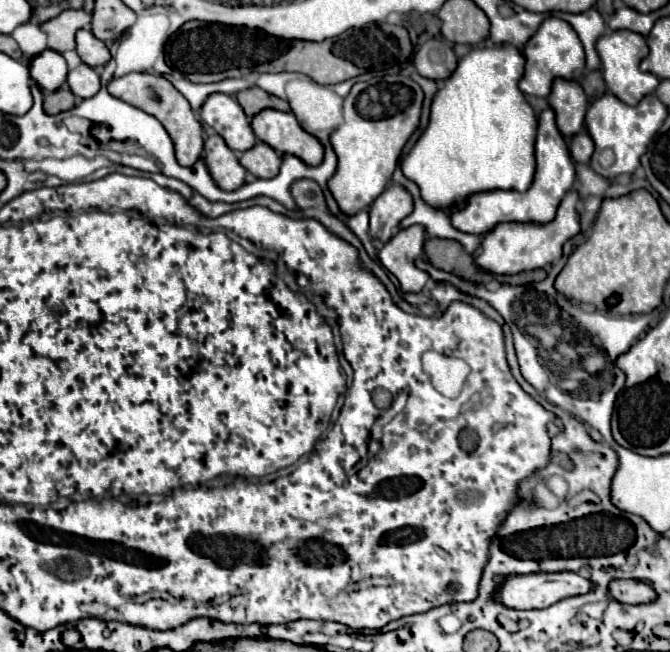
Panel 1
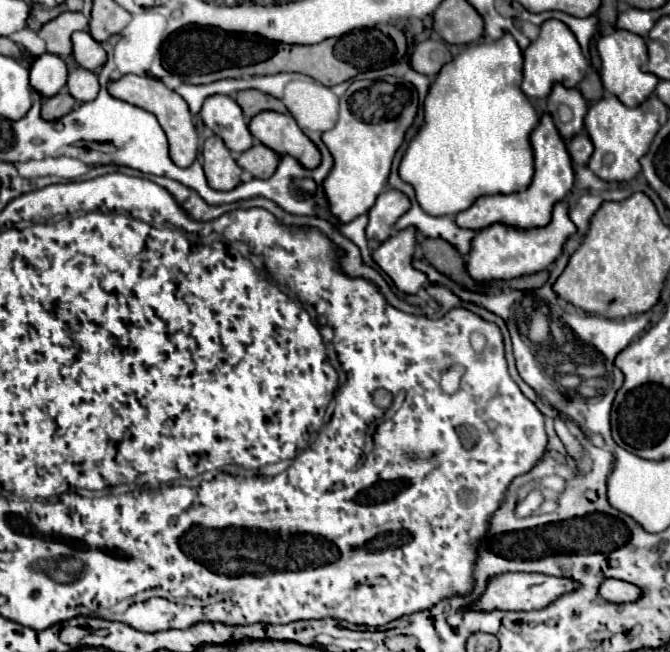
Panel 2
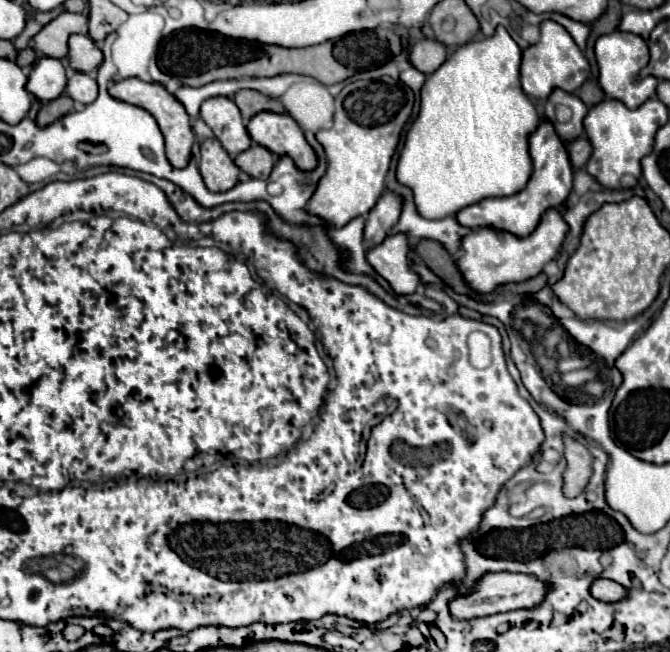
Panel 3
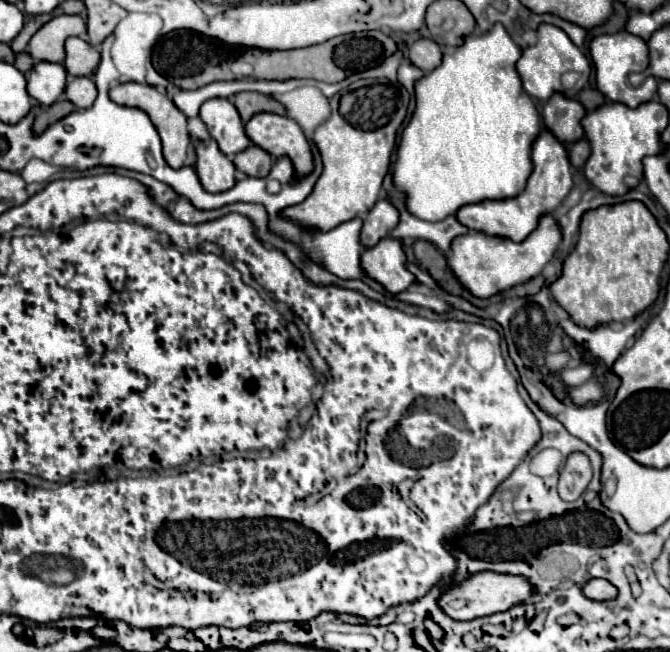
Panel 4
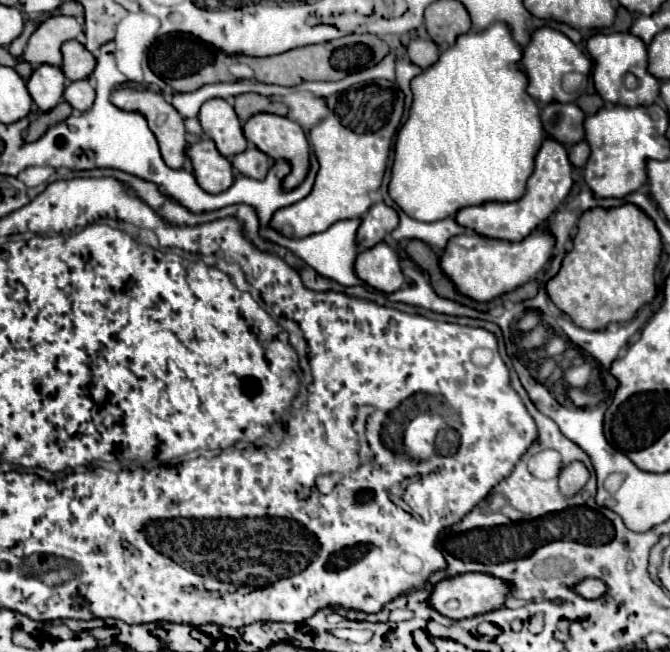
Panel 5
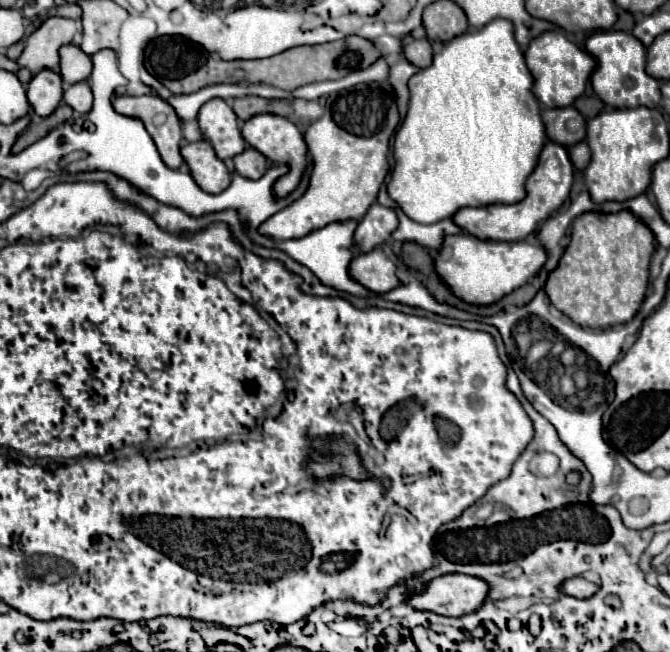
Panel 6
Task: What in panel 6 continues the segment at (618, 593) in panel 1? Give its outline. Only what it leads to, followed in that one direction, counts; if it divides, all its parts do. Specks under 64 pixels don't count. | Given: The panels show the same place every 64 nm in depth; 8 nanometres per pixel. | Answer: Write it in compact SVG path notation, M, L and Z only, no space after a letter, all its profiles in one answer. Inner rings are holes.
M574 576L574 578L564 580L560 584L560 590L564 594L568 594L568 596L574 596L574 598L590 598L598 590L598 586L588 582L588 580L584 580L582 576Z

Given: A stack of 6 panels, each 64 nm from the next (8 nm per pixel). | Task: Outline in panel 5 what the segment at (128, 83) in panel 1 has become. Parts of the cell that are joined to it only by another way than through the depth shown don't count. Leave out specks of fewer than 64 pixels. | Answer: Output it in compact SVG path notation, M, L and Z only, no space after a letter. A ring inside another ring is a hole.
M124 88L124 90L114 90L112 92L112 104L116 108L120 108L120 110L126 110L126 112L140 112L146 118L148 128L152 130L152 134L158 140L158 146L160 146L160 152L162 152L164 162L170 168L182 168L182 164L186 160L186 138L184 138L186 130L184 130L184 118L176 112L176 108L172 104L168 104L164 100L162 94L154 94L154 92L140 90L140 88Z

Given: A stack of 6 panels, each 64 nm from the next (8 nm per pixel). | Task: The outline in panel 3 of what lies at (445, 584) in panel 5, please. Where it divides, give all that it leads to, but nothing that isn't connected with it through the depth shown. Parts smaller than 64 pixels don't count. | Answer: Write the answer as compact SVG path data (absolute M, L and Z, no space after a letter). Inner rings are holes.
M490 572L490 574L484 574L476 582L476 586L470 594L456 596L454 600L450 600L448 610L458 620L470 620L470 618L490 616L490 614L498 614L498 612L510 612L516 608L538 606L544 600L546 592L548 592L548 586L542 580L538 580L536 576L514 574L514 572Z

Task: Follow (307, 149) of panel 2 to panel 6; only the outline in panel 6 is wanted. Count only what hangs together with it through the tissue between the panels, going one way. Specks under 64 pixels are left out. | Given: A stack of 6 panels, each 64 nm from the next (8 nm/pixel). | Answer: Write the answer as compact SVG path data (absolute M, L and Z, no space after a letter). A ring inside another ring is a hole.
M260 114L260 116L252 116L250 120L244 122L242 126L242 138L252 146L256 148L258 152L262 152L268 160L272 162L282 162L282 164L288 164L288 174L284 174L282 178L276 180L276 184L272 186L272 194L276 198L286 198L288 194L292 194L302 178L302 172L304 172L304 166L306 166L306 142L300 134L300 130L286 118L282 116L276 116L276 114Z

